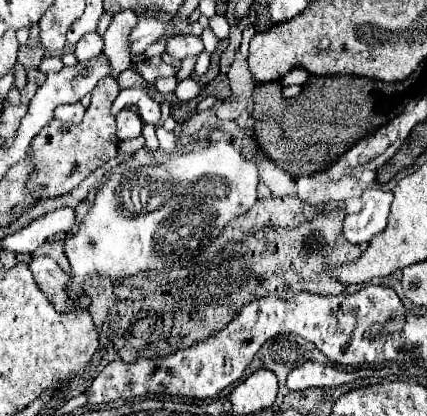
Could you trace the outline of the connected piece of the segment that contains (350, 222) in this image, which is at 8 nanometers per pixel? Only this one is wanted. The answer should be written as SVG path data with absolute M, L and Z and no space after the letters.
M368 189L360 197L360 211L350 213L344 219L344 231L342 235L354 243L368 243L374 235L378 235L388 221L390 203L392 203L392 191L380 191L380 189Z

